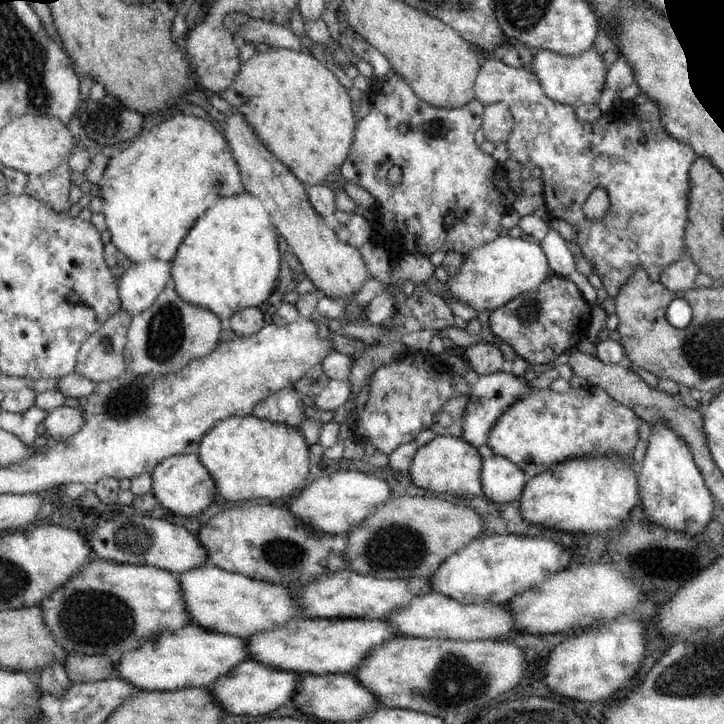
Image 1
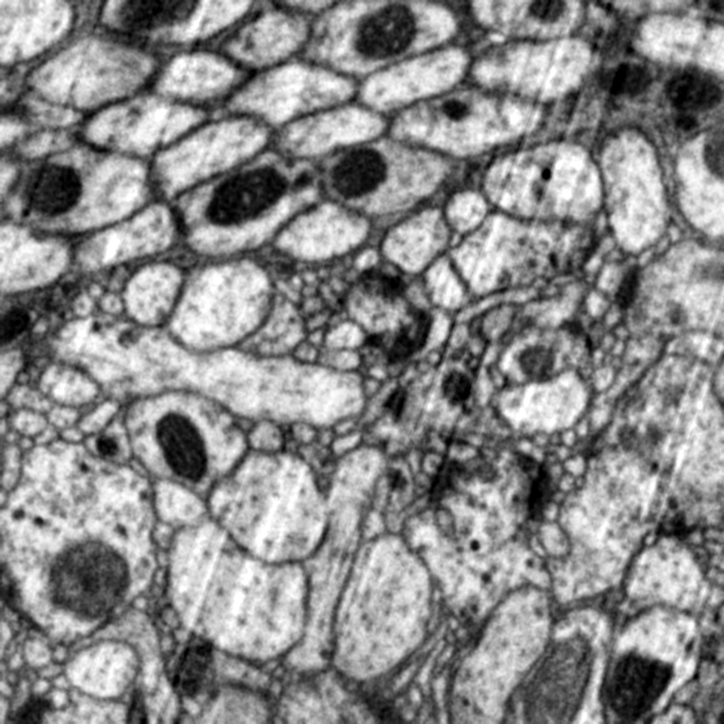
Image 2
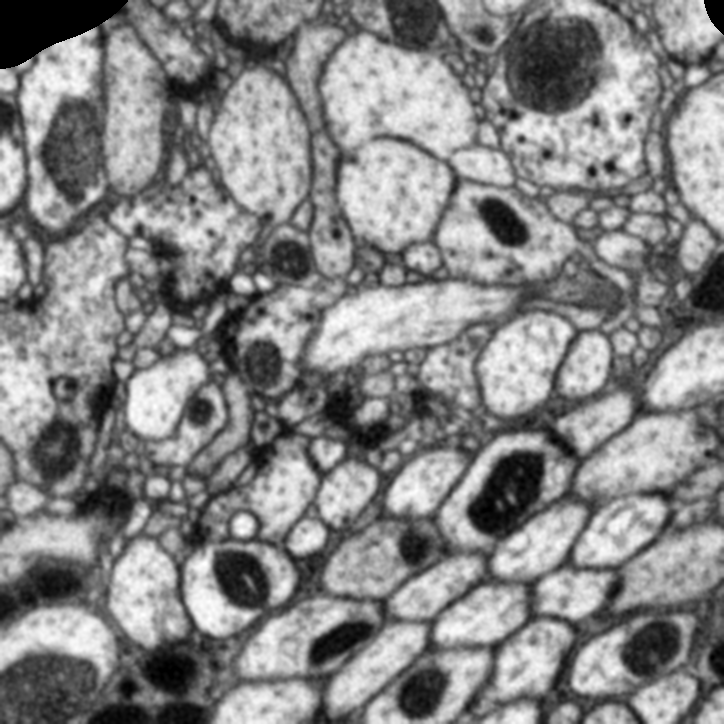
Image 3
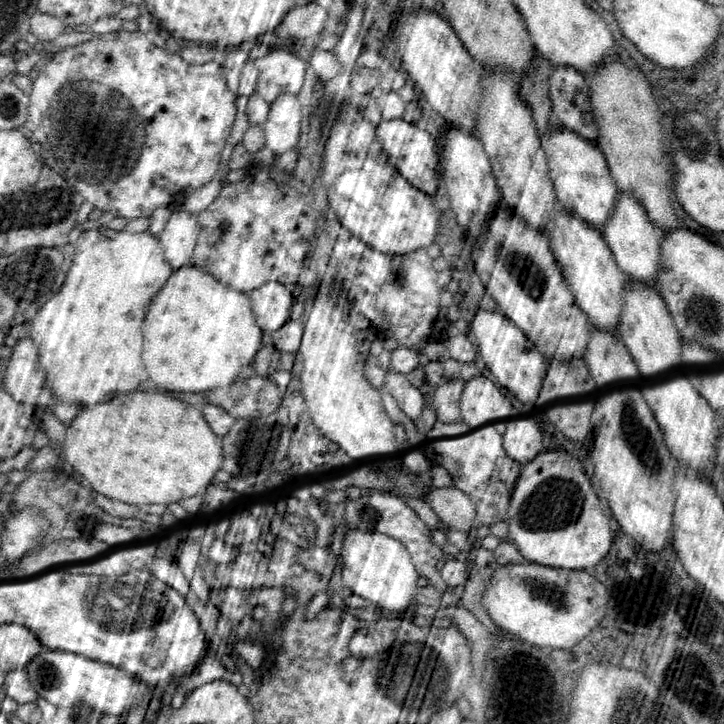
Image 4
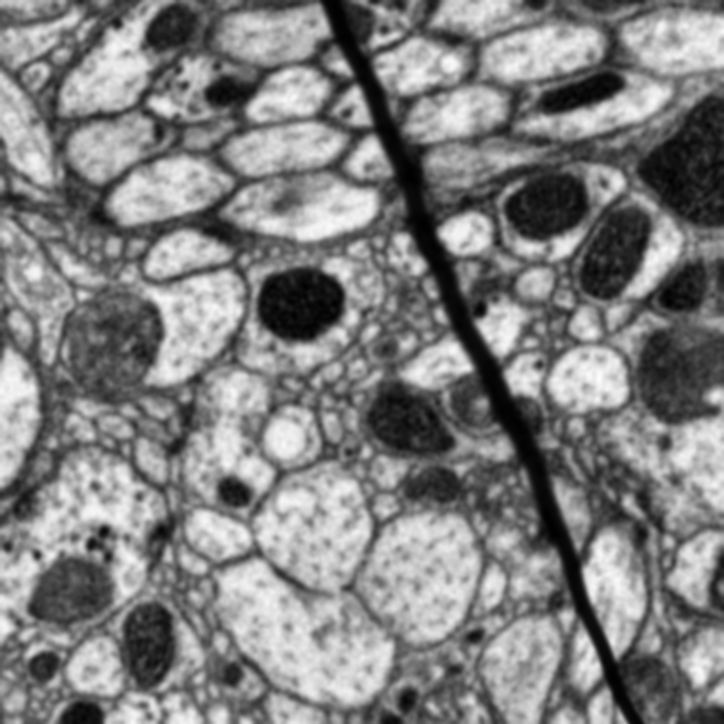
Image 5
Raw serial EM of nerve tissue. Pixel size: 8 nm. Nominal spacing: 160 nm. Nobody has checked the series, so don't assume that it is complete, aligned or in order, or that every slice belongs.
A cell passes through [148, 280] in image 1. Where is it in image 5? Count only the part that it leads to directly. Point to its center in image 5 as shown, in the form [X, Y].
[224, 538]

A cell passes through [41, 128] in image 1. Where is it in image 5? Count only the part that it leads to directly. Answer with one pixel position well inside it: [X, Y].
[98, 668]

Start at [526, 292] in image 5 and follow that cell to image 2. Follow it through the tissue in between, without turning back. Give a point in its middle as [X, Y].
[493, 324]

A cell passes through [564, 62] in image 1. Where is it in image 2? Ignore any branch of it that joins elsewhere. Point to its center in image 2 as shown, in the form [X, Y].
[666, 573]

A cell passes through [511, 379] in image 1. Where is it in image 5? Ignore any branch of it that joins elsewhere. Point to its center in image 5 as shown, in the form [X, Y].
[404, 253]

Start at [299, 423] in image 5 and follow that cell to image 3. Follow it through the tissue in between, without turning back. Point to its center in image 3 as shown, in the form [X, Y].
[422, 258]

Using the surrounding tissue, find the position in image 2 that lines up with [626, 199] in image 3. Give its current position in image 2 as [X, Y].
[59, 431]

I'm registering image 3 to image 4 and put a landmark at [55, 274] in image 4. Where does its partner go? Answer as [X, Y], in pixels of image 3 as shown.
[413, 41]

